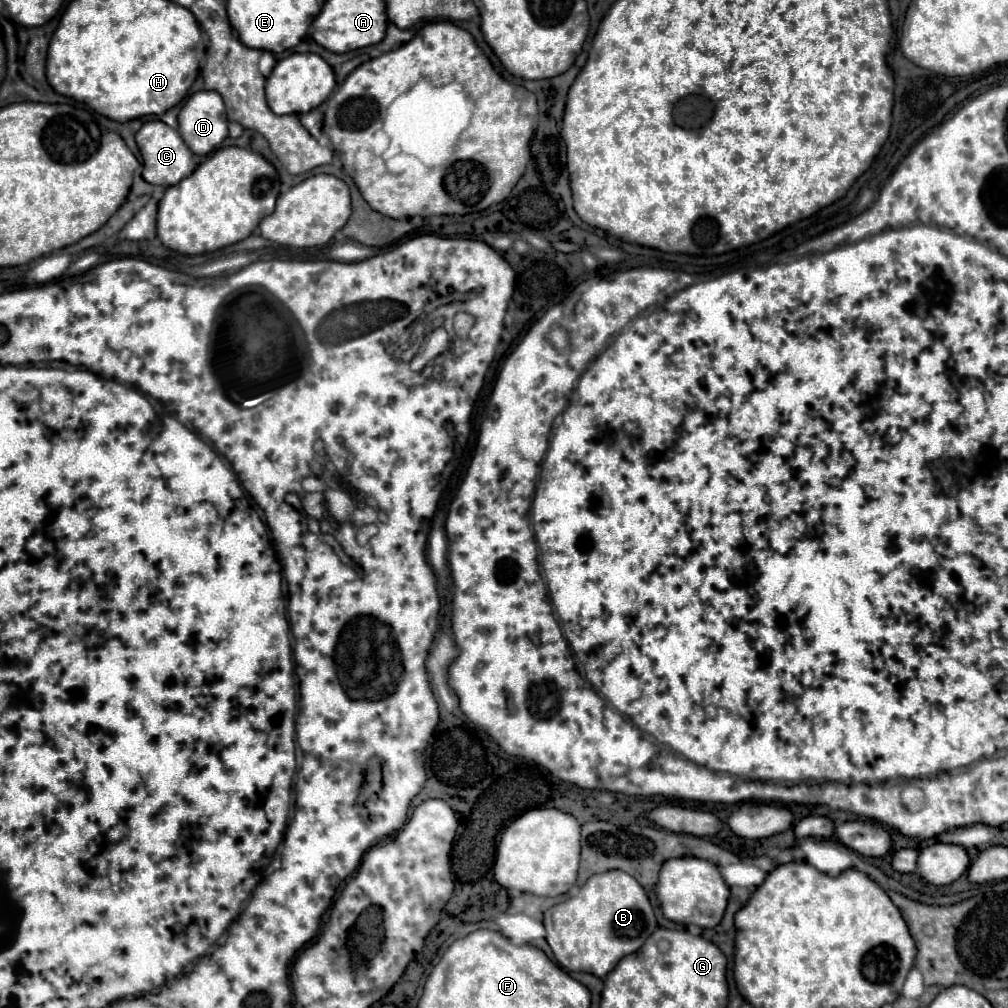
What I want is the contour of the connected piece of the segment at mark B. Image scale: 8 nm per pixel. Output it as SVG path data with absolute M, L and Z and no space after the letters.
M607 871L591 875L575 897L551 907L545 913L543 925L547 929L547 943L565 971L583 971L605 977L621 957L635 953L647 937L657 929L653 907L643 887L625 871Z

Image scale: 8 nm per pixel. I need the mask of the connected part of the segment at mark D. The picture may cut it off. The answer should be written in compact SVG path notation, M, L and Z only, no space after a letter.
M217 91L193 93L179 113L179 133L195 155L213 153L227 137L227 123Z

